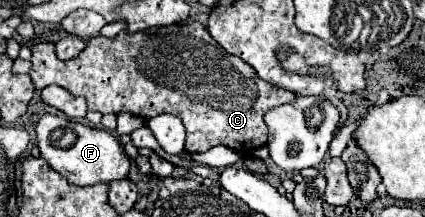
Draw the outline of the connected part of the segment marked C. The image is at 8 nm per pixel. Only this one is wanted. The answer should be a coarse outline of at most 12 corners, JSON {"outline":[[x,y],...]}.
{"outline":[[200,22],[32,46],[36,90],[176,114],[186,152],[266,144],[294,100]]}

